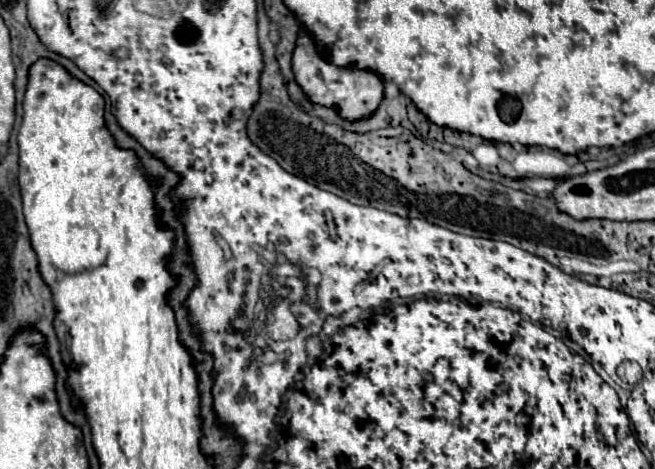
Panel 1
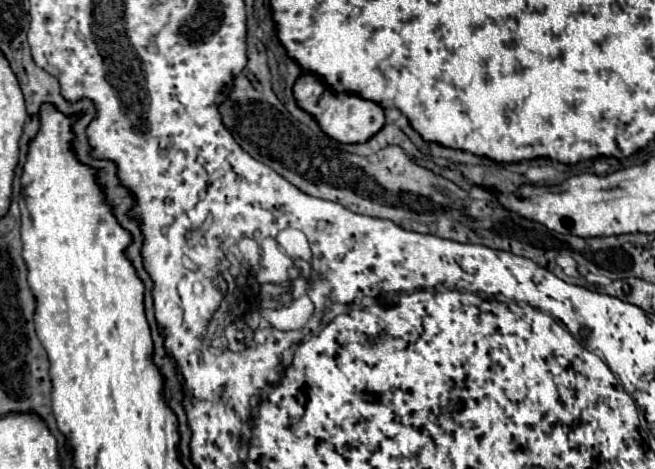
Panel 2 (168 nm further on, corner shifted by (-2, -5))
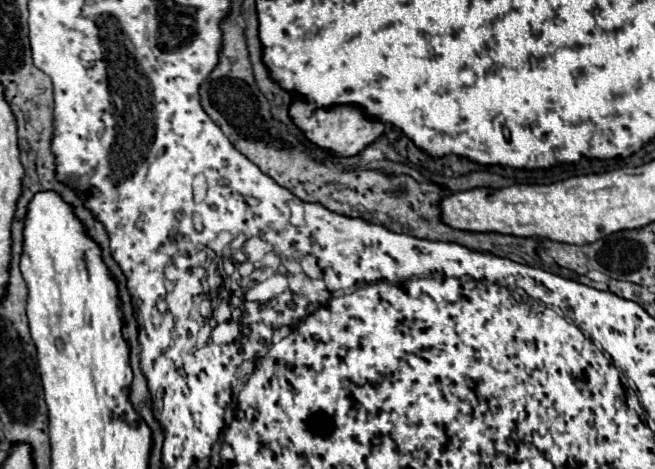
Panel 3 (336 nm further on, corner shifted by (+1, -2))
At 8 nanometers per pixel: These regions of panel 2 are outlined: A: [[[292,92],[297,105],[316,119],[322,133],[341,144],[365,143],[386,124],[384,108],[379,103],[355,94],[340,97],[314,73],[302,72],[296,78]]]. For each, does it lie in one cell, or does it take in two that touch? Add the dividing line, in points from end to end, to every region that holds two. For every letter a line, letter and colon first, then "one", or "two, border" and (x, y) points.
A: one

